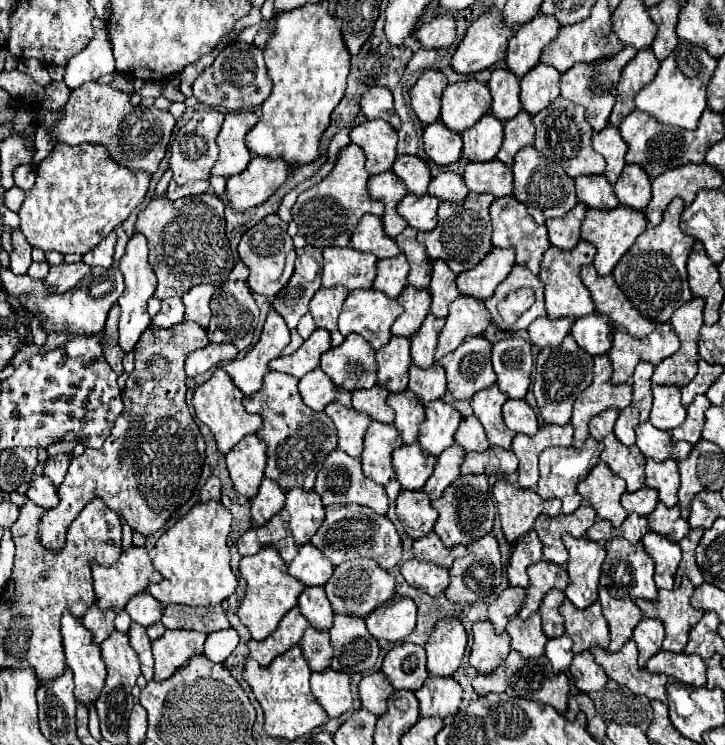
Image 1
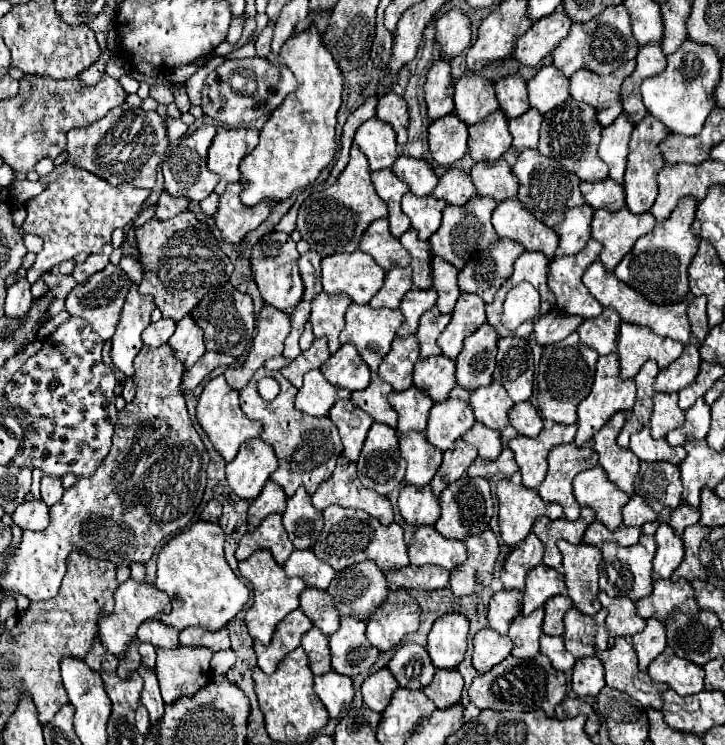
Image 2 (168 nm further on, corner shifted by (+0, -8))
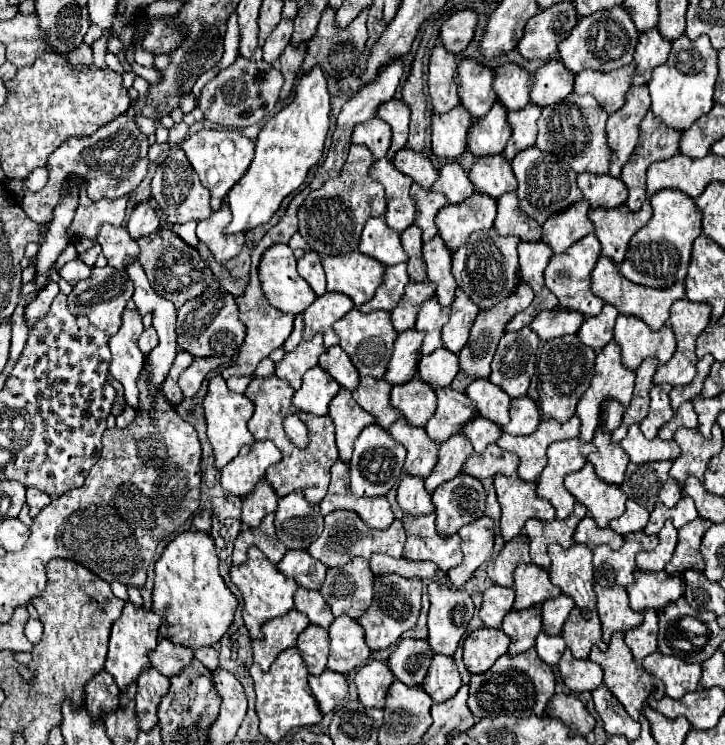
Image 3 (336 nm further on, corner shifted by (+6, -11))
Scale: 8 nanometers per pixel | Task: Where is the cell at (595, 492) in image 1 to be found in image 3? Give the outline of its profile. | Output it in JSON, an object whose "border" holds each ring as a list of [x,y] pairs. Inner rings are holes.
{"border":[[[586,463],[580,471],[570,473],[564,479],[564,485],[576,497],[576,501],[586,505],[598,527],[608,527],[612,519],[622,515],[624,503],[628,499],[618,485],[604,483],[594,473],[594,467],[590,463]]]}

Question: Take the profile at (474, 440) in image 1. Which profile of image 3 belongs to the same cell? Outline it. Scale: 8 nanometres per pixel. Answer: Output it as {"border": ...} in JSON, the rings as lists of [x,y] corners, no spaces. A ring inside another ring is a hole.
{"border":[[[476,415],[470,423],[466,423],[462,435],[472,443],[476,453],[482,453],[488,445],[496,443],[496,439],[502,435],[502,429],[496,423],[490,423],[488,419]]]}

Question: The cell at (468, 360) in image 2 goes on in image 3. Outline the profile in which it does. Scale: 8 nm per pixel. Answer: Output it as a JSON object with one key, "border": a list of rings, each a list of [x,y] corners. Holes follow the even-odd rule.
{"border":[[[520,285],[516,293],[512,293],[508,299],[504,299],[502,303],[498,303],[496,307],[492,309],[486,309],[486,311],[480,311],[480,315],[476,317],[474,325],[472,325],[472,331],[470,331],[470,339],[468,343],[464,345],[464,349],[458,353],[458,365],[460,365],[460,371],[470,377],[470,379],[486,379],[490,375],[490,363],[492,363],[492,355],[496,351],[496,345],[498,345],[498,339],[502,337],[504,333],[504,325],[506,321],[522,311],[524,307],[528,307],[532,303],[534,295],[532,295],[532,289],[526,287],[526,285]]]}

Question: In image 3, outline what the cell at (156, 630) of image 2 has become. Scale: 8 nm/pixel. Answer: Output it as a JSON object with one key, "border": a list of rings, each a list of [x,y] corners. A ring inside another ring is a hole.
{"border":[[[158,639],[158,647],[150,651],[150,663],[162,675],[176,675],[192,661],[192,651],[186,647],[174,647],[168,639]]]}

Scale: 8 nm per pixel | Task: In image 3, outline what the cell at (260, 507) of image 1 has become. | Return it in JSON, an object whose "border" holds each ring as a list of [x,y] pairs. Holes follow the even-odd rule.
{"border":[[[258,481],[256,489],[242,499],[242,523],[248,527],[258,527],[264,515],[276,513],[278,509],[278,497],[270,483]]]}

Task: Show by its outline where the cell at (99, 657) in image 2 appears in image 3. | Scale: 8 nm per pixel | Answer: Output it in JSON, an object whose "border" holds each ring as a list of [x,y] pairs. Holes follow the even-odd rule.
{"border":[[[100,671],[86,683],[86,707],[92,717],[100,717],[102,711],[114,711],[118,707],[118,695],[120,689],[114,683],[112,675],[108,671]]]}

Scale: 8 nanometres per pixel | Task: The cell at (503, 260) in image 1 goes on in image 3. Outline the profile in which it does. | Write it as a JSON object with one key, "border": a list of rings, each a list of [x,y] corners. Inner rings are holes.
{"border":[[[494,229],[476,233],[476,241],[464,243],[452,255],[452,275],[458,283],[458,289],[466,291],[466,295],[480,307],[490,309],[498,305],[502,299],[512,295],[518,287],[518,237],[502,237]]]}

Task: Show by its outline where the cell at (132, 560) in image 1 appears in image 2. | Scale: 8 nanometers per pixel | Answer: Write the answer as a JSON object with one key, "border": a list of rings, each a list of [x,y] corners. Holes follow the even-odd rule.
{"border":[[[132,578],[118,586],[118,590],[114,594],[114,600],[116,600],[114,614],[100,620],[98,628],[100,628],[100,642],[104,644],[104,648],[110,654],[114,654],[118,660],[122,660],[126,656],[128,644],[136,638],[136,630],[140,628],[140,624],[150,620],[150,618],[158,618],[162,612],[170,612],[170,600],[168,600],[168,594],[160,592],[156,586],[146,584],[146,582],[138,584]]]}

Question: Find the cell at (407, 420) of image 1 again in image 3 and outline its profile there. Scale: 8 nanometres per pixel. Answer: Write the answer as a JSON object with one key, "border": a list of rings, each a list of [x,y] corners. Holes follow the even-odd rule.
{"border":[[[414,377],[404,385],[392,387],[390,403],[404,415],[410,425],[424,427],[436,411],[436,393],[430,385]]]}

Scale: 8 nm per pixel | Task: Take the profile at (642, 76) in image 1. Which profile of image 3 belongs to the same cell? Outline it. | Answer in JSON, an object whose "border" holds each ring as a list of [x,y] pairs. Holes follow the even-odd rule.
{"border":[[[658,29],[642,33],[634,51],[636,71],[632,75],[632,85],[646,85],[650,81],[652,69],[666,63],[668,53],[670,53],[670,43],[662,39]]]}

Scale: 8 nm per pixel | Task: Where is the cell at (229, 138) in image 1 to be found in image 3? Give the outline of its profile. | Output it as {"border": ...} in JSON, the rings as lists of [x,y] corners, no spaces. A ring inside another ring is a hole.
{"border":[[[202,129],[194,135],[190,135],[182,143],[182,149],[186,151],[186,157],[190,159],[202,185],[210,189],[212,209],[220,209],[222,199],[232,189],[232,185],[238,183],[238,179],[246,173],[246,169],[250,167],[252,157],[254,157],[254,141],[244,137],[238,131],[206,131],[206,129]]]}

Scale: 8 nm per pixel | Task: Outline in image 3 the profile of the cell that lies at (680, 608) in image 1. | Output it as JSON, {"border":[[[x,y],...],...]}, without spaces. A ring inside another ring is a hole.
{"border":[[[636,571],[634,577],[636,583],[626,589],[630,597],[630,607],[634,611],[646,611],[646,609],[660,611],[668,603],[680,599],[686,589],[684,579],[680,575],[668,575],[666,571],[658,573]]]}

